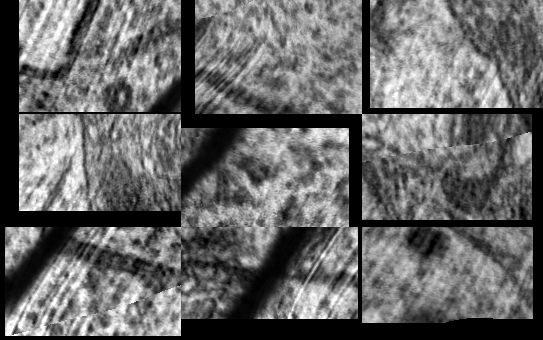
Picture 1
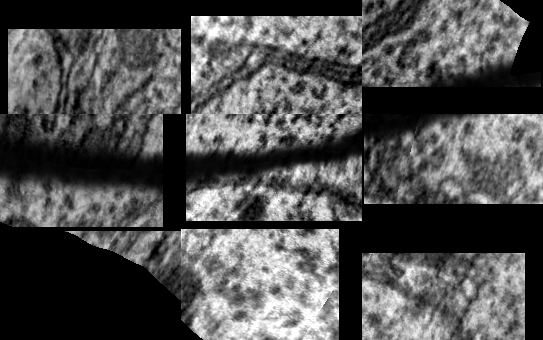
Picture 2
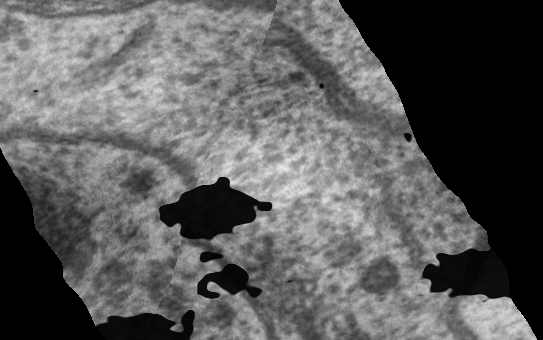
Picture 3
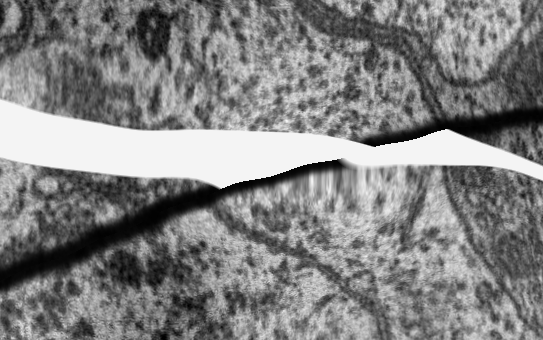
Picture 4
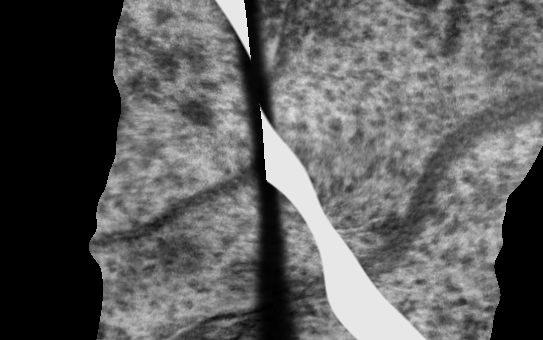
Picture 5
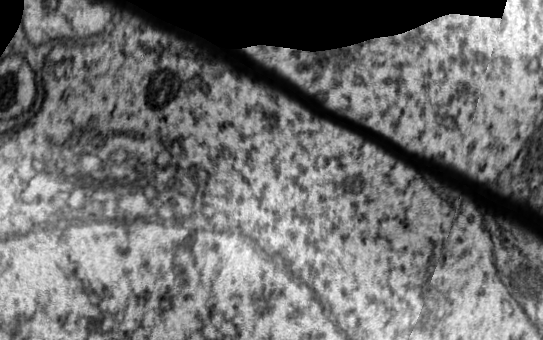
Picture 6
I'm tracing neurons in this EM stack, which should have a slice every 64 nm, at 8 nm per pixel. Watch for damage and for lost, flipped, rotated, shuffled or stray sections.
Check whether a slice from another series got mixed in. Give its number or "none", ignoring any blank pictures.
none

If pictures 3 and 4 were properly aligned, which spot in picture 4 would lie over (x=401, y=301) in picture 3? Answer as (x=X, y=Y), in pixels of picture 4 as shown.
(x=118, y=17)

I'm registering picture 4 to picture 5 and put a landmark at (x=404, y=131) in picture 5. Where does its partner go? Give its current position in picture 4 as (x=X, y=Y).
(x=295, y=60)

